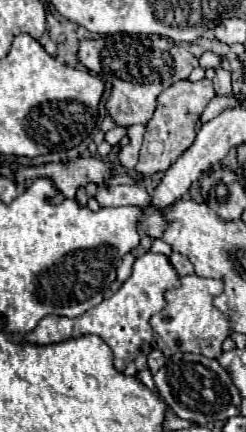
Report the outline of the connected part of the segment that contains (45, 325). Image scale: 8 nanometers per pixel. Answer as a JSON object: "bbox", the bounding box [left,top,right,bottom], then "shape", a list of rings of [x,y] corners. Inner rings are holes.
{"bbox":[23,252,179,370],"shape":[[[145,252],[135,260],[131,278],[123,282],[123,286],[109,300],[103,300],[101,304],[93,306],[91,310],[87,310],[85,314],[77,318],[57,318],[57,316],[43,318],[37,324],[37,328],[29,332],[23,340],[31,344],[53,344],[53,342],[63,342],[69,338],[79,338],[85,334],[95,334],[103,338],[107,346],[113,350],[115,368],[125,370],[125,366],[133,362],[139,352],[147,354],[151,350],[153,336],[151,336],[149,318],[163,308],[163,302],[165,302],[163,292],[177,286],[177,282],[179,282],[179,274],[177,270],[173,270],[173,264],[169,262],[165,254]]]}

